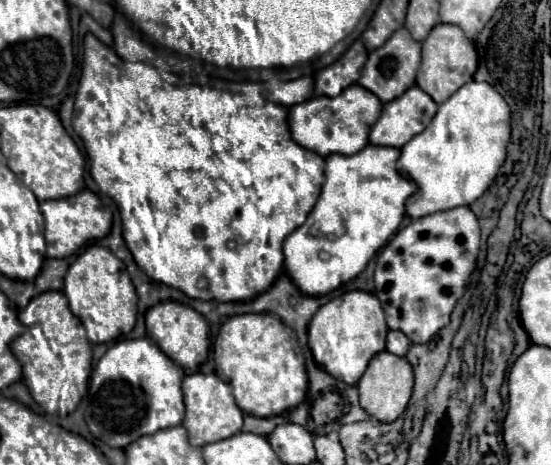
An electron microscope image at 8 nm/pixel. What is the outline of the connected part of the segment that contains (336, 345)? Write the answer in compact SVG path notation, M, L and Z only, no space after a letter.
M348 291L322 305L308 325L308 345L316 363L332 377L356 385L368 367L368 361L386 345L386 317L376 295L366 291Z

